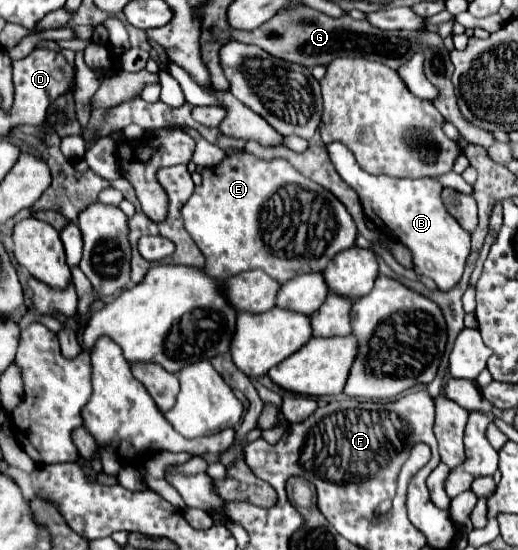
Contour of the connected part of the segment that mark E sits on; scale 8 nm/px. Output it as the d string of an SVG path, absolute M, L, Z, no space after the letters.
M235 152L217 166L203 168L203 182L195 186L193 196L183 206L183 220L189 236L205 256L205 270L211 278L227 280L251 268L263 268L277 282L287 282L301 272L323 272L327 262L341 250L355 246L357 226L347 208L323 186L299 174L287 160L261 160L253 154Z

